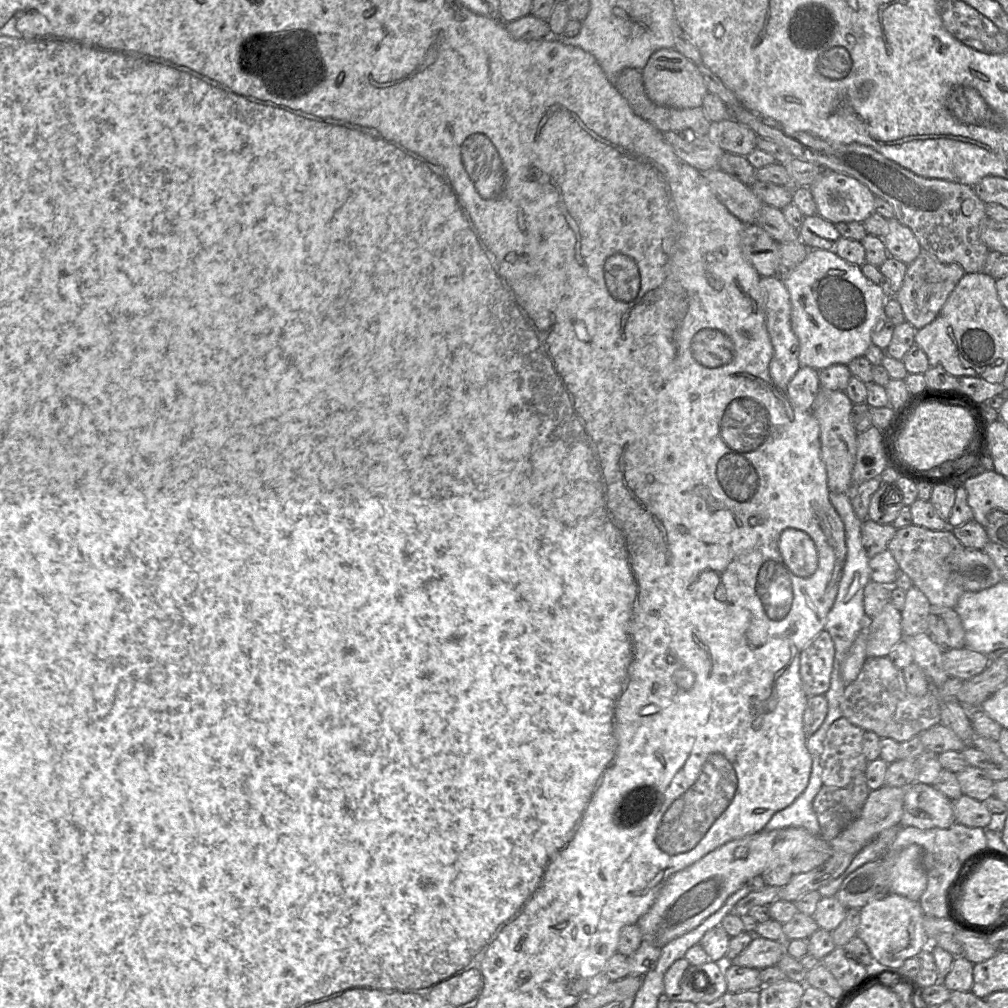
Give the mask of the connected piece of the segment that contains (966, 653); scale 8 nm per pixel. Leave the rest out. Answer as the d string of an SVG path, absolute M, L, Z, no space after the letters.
M967 647L947 649L943 655L943 669L949 677L964 681L983 672L990 661L990 656Z

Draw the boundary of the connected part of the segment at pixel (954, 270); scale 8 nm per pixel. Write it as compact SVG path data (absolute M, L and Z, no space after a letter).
M921 248L918 257L907 266L903 283L895 293L905 320L916 330L932 322L964 274L966 272L958 263L942 263Z

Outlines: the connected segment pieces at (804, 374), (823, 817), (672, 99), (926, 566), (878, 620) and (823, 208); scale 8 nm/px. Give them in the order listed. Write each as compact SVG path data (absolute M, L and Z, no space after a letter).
M801 365L790 380L786 393L789 399L802 410L811 410L820 389L818 371L812 367Z
M866 773L858 774L843 788L823 785L813 800L820 826L819 836L826 841L837 837L859 816L869 793Z
M674 47L662 48L654 52L641 71L645 92L657 105L682 109L701 108L703 98L708 93L697 66Z
M914 524L897 529L887 549L902 572L907 574L913 586L929 600L931 606L955 609L965 591L947 579L946 558L955 550L965 548L953 533L954 528L932 531Z
M888 602L881 612L867 619L867 658L888 656L903 639L901 611Z
M822 169L809 186L817 207L817 215L838 224L860 222L873 214L875 196L856 179Z

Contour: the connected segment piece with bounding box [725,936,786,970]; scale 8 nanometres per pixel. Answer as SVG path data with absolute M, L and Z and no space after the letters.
M754 936L751 943L736 958L725 963L762 970L777 965L785 952L783 941Z

